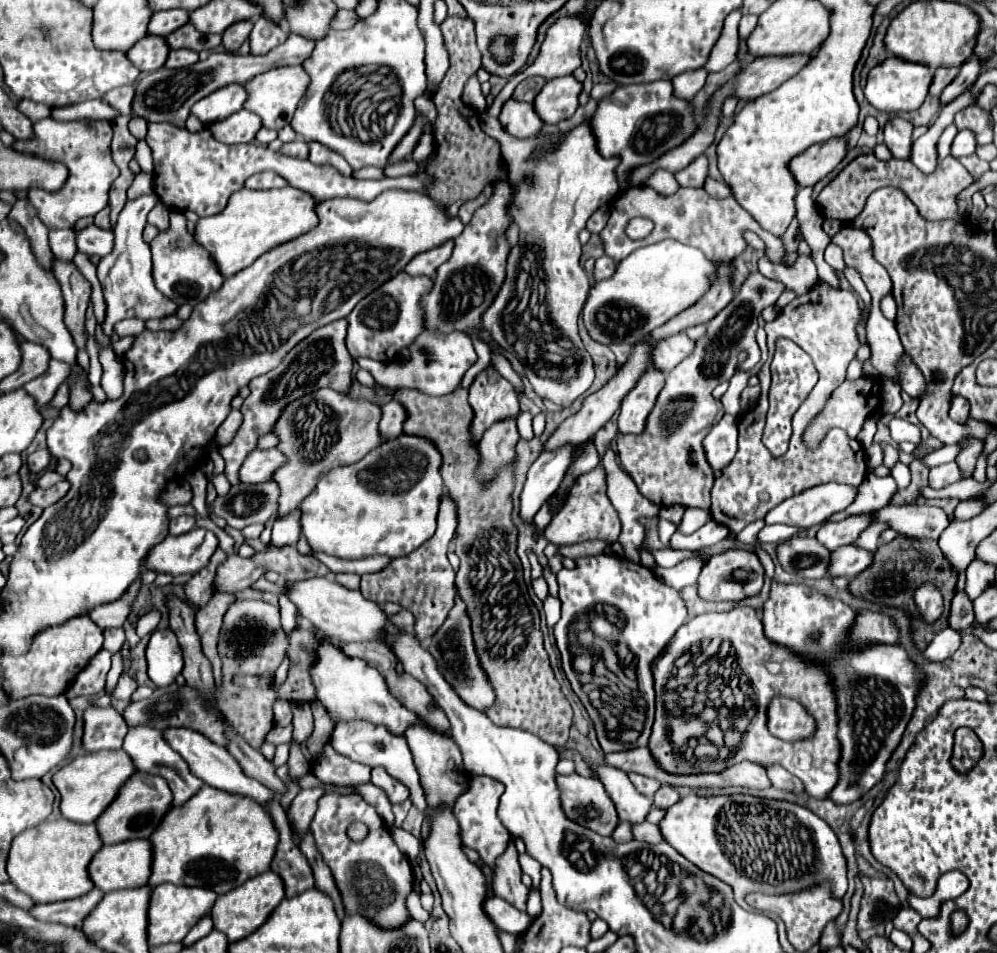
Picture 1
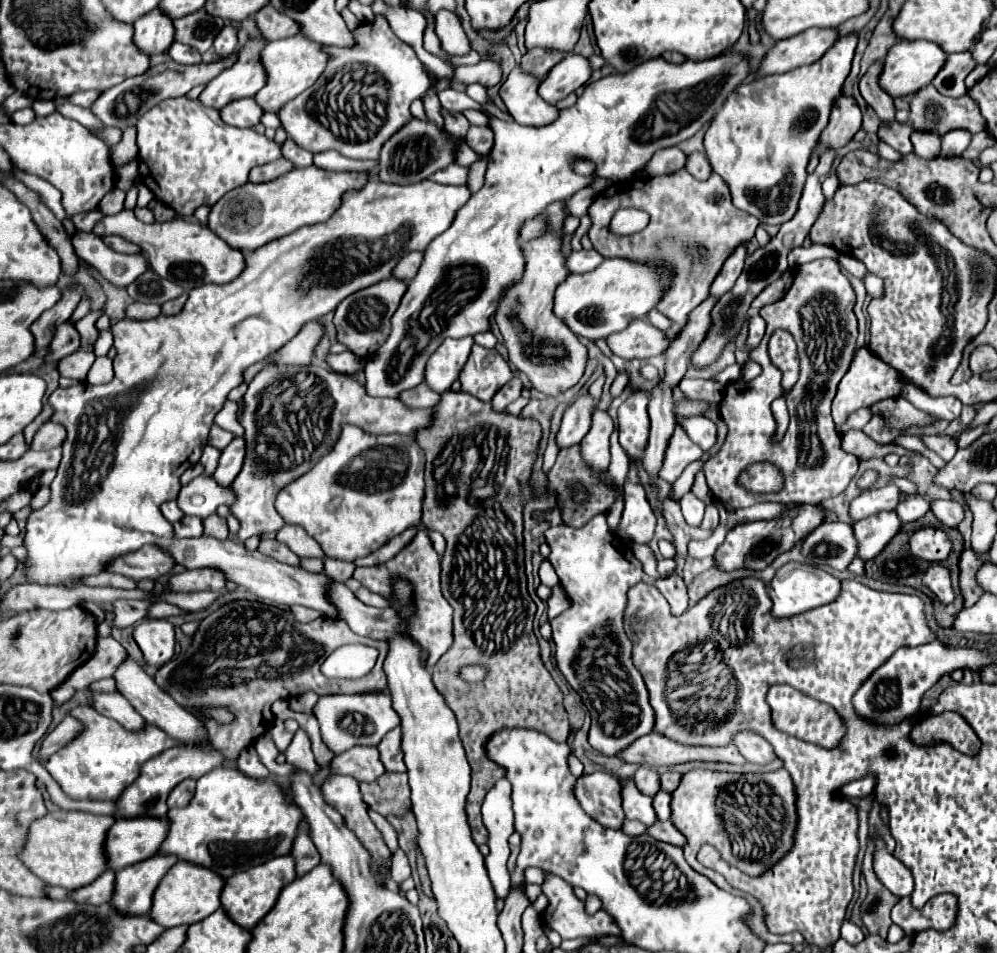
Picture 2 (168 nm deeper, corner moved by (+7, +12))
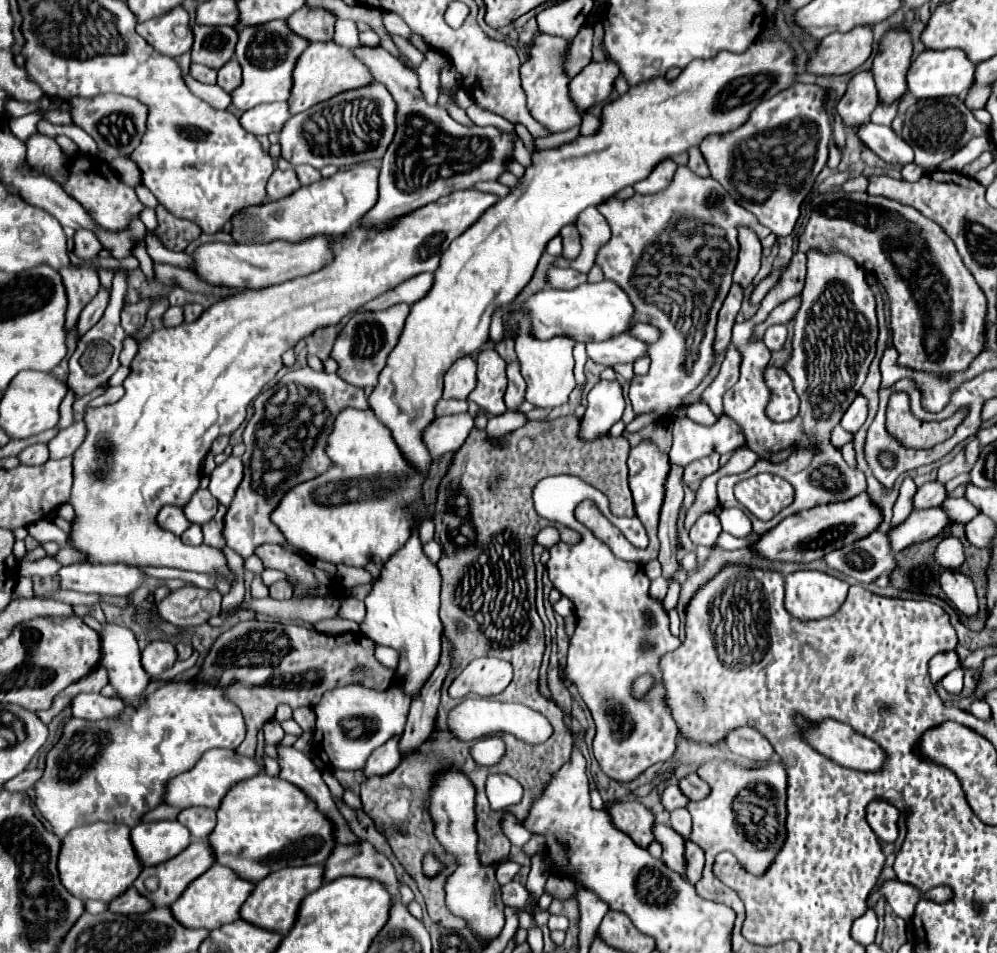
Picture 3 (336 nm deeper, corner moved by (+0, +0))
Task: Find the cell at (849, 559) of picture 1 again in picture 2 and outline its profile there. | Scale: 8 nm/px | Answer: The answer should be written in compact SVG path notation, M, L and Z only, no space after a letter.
M881 512L869 518L863 518L853 524L855 536L859 538L859 556L863 560L875 558L887 542L901 530L903 522L899 520L897 512Z

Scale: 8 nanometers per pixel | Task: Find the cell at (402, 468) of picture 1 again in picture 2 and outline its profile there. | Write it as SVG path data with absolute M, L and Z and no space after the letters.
M343 426L337 444L325 454L307 474L287 484L275 500L275 508L285 524L305 528L305 532L319 542L327 558L349 560L367 556L387 544L393 536L407 530L407 526L421 524L423 502L423 470L425 454L413 438L403 438L405 446L387 446L383 436L367 436L359 426Z

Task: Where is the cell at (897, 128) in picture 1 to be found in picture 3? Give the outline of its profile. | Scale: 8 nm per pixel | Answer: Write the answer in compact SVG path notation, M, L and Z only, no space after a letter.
M890 30L880 40L878 54L872 62L872 76L878 90L878 100L884 106L898 102L906 92L906 72L910 68L912 40L906 30Z

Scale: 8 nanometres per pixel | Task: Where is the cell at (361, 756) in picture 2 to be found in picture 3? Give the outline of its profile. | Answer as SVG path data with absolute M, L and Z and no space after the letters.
M392 738L384 746L380 746L378 750L374 750L370 754L370 758L366 760L366 766L362 768L362 772L364 772L366 778L390 774L390 770L394 770L394 766L398 766L398 762L400 762L398 738Z

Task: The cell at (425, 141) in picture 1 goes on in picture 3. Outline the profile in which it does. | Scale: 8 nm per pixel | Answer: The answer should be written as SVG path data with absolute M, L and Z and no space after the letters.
M432 49L425 53L425 60L416 69L420 89L430 105L437 103L440 86L439 72L448 64L449 61L442 56L441 52Z

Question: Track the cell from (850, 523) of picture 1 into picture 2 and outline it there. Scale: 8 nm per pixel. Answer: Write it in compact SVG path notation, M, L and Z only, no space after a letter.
M885 486L885 488L871 488L867 492L861 492L861 496L857 496L851 502L851 516L853 520L861 520L867 518L871 514L883 512L883 510L895 510L899 500L901 500L901 490L897 486Z

